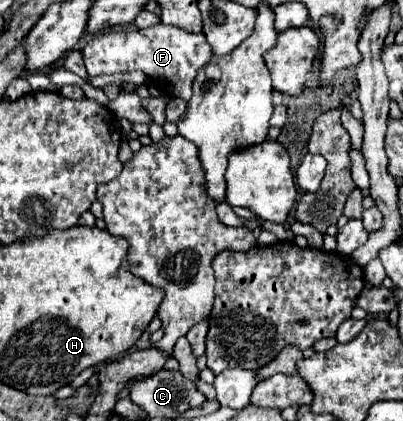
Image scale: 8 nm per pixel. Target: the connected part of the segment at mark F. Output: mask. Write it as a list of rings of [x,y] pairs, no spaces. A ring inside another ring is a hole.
[[[155,24],[147,30],[101,32],[83,48],[83,60],[89,76],[111,76],[143,70],[153,82],[163,86],[161,92],[165,92],[167,96],[179,96],[183,100],[189,100],[191,84],[197,76],[197,70],[211,60],[211,46],[207,44],[203,32],[187,32],[175,26]]]

